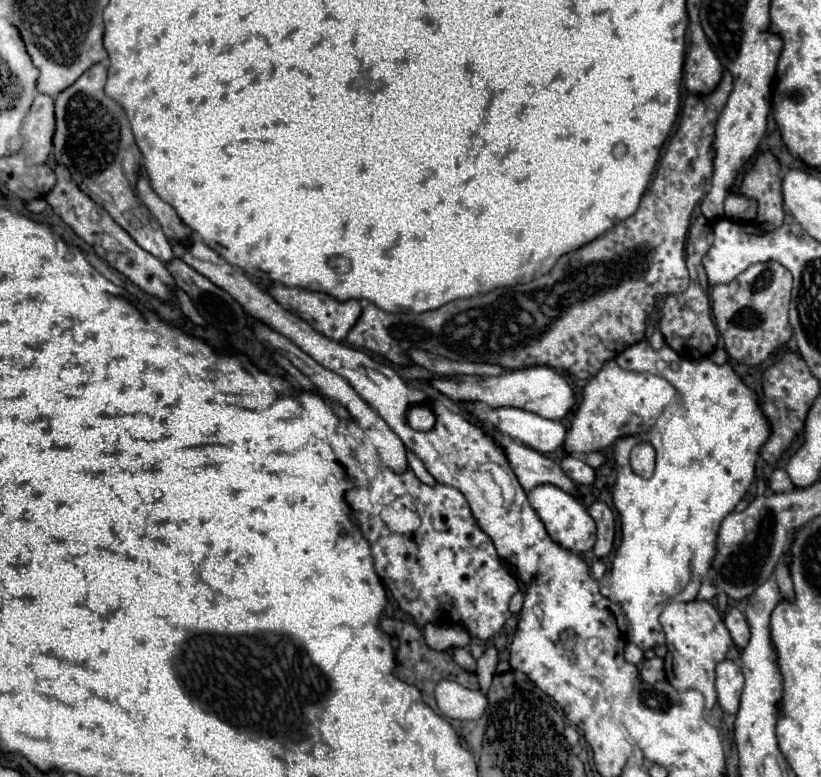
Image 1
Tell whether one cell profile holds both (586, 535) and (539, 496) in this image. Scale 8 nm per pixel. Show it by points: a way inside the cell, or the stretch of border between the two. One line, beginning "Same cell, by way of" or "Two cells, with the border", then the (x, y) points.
Same cell, by way of (581, 521), (571, 506), (553, 496)

